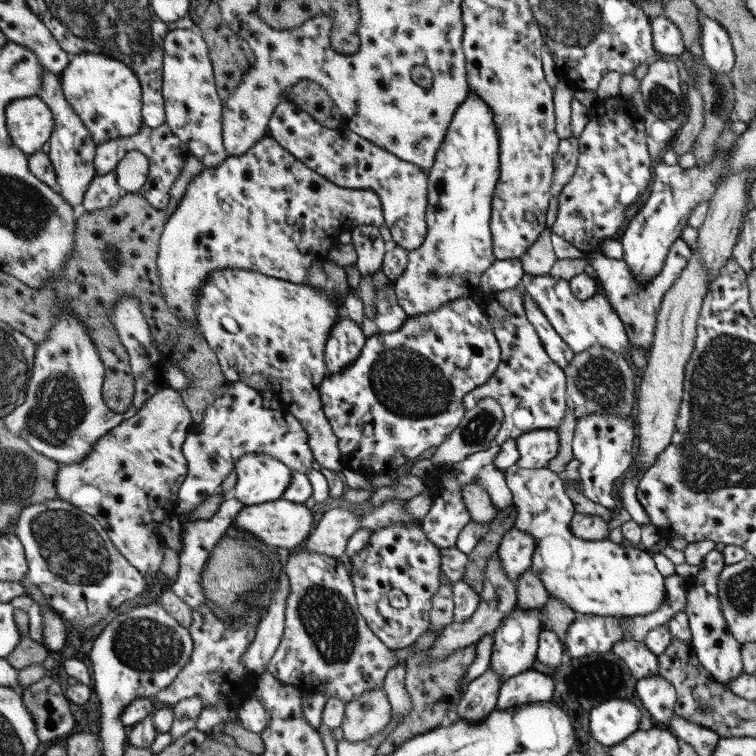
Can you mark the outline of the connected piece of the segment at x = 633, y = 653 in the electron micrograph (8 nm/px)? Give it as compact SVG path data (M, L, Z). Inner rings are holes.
M626 638L616 642L611 651L629 666L632 676L635 676L637 680L659 674L659 655L648 650L643 641Z

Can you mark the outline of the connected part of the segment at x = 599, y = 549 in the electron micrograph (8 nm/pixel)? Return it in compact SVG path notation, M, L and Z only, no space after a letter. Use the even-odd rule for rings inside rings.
M510 466L504 473L517 508L514 527L535 538L530 570L540 578L545 589L580 616L644 616L658 610L667 597L665 577L658 571L653 555L638 545L577 539L570 530L575 504L568 496L559 473L541 469Z

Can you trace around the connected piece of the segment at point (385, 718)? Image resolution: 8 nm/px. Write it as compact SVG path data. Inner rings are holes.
M383 688L367 690L346 703L341 724L343 738L355 743L362 742L372 735L377 735L390 719L391 706Z

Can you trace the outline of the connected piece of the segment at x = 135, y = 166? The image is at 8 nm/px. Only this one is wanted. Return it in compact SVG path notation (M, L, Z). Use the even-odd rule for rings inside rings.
M131 150L120 160L114 172L117 174L117 183L123 193L140 192L148 178L148 157L139 150Z

